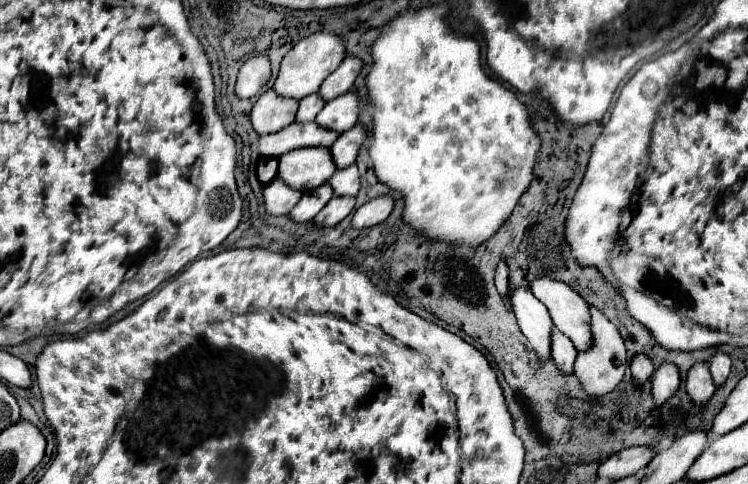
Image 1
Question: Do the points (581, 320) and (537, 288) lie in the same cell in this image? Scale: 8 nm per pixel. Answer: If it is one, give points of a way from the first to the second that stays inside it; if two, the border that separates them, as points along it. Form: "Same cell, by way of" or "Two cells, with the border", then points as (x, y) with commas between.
Same cell, by way of (561, 300)

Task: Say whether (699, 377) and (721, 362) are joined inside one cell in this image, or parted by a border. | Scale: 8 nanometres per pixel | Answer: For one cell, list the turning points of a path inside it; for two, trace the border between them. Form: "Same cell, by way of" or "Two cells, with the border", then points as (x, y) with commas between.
Two cells, with the border (708, 362), (709, 371), (711, 372), (716, 388)

